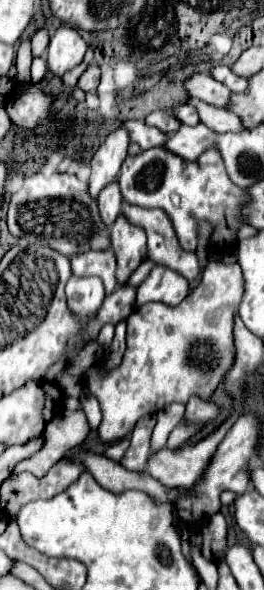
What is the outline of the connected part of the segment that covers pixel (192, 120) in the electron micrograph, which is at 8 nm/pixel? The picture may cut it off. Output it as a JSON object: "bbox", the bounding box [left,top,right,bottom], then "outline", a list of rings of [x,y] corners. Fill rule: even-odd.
{"bbox":[177,104,201,126],"outline":[[[191,104],[181,106],[179,112],[177,112],[177,118],[179,118],[183,124],[187,124],[187,126],[197,126],[197,124],[201,122],[201,120],[199,120],[199,114],[197,114],[197,108],[191,106]]]}

